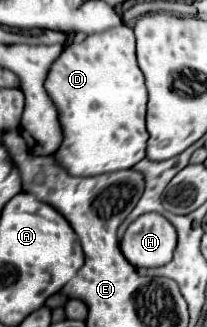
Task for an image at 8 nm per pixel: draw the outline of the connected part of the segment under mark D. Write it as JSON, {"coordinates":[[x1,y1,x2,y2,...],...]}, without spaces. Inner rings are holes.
{"coordinates":[[120,24,110,30,90,34,78,44,66,44,62,54,50,66,44,86,58,110,58,120,62,124,62,142,54,152,58,160,56,164,68,170,72,176,96,176,114,170,128,170,146,156,148,132,144,122,148,94,144,74,136,62,136,44,132,28]]}

